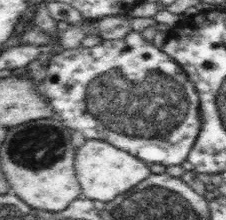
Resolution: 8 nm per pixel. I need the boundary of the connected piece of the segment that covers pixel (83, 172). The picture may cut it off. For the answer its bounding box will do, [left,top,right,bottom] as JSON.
[74,139,149,203]

